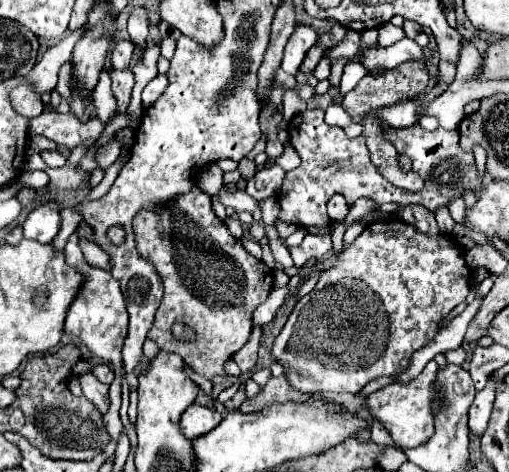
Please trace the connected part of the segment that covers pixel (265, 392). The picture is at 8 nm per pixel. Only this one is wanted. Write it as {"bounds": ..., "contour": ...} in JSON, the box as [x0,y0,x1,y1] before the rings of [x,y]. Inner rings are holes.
{"bounds":[240,376,310,412],"contour":[[[270,376],[270,380],[260,388],[260,392],[254,398],[246,398],[240,404],[240,412],[256,412],[260,408],[272,406],[272,404],[282,404],[288,400],[306,400],[310,398],[310,394],[300,394],[292,388],[288,388],[288,382],[284,380],[284,376]]]}

